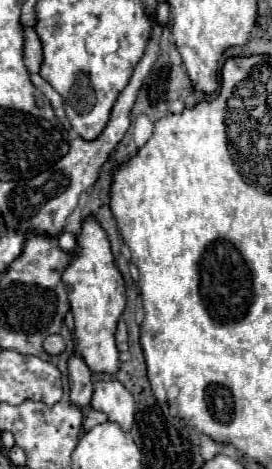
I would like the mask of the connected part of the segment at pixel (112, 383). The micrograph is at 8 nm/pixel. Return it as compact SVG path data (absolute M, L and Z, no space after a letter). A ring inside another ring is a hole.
M99 380L95 384L91 406L117 422L123 432L129 432L135 422L135 400L119 380Z

